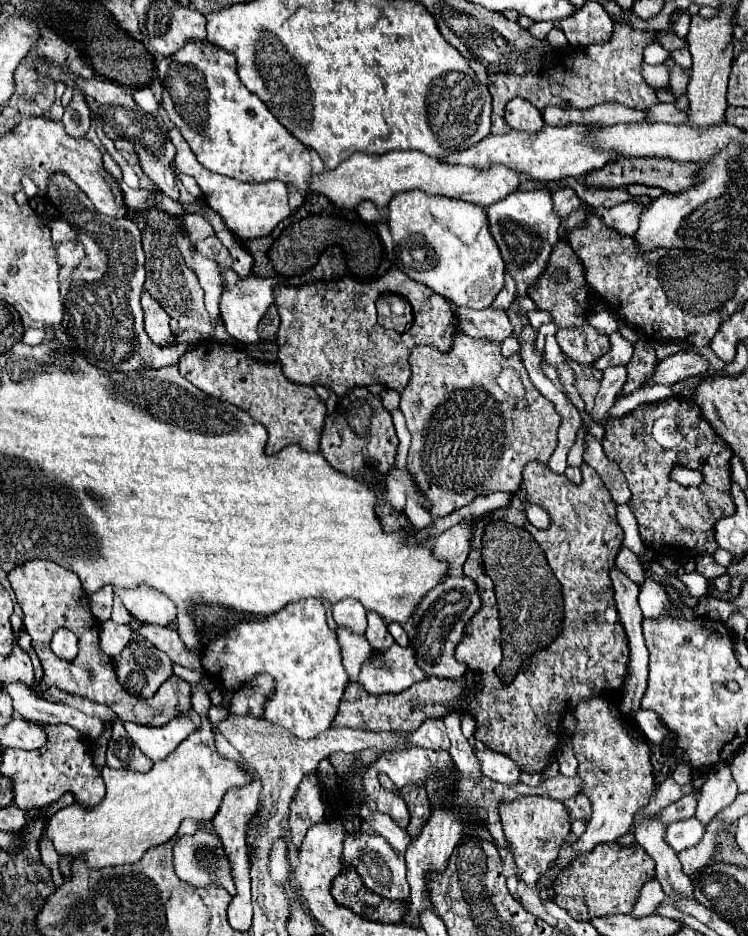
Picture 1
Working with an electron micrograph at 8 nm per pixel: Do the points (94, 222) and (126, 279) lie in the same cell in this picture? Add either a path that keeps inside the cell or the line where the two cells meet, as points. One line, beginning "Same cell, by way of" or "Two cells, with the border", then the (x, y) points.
Same cell, by way of (111, 252)

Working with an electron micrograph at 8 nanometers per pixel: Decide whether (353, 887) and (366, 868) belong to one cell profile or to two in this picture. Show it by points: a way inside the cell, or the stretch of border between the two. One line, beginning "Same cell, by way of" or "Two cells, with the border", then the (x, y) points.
Two cells, with the border (342, 871), (353, 867), (361, 877), (363, 884), (371, 892), (391, 900), (408, 901)

